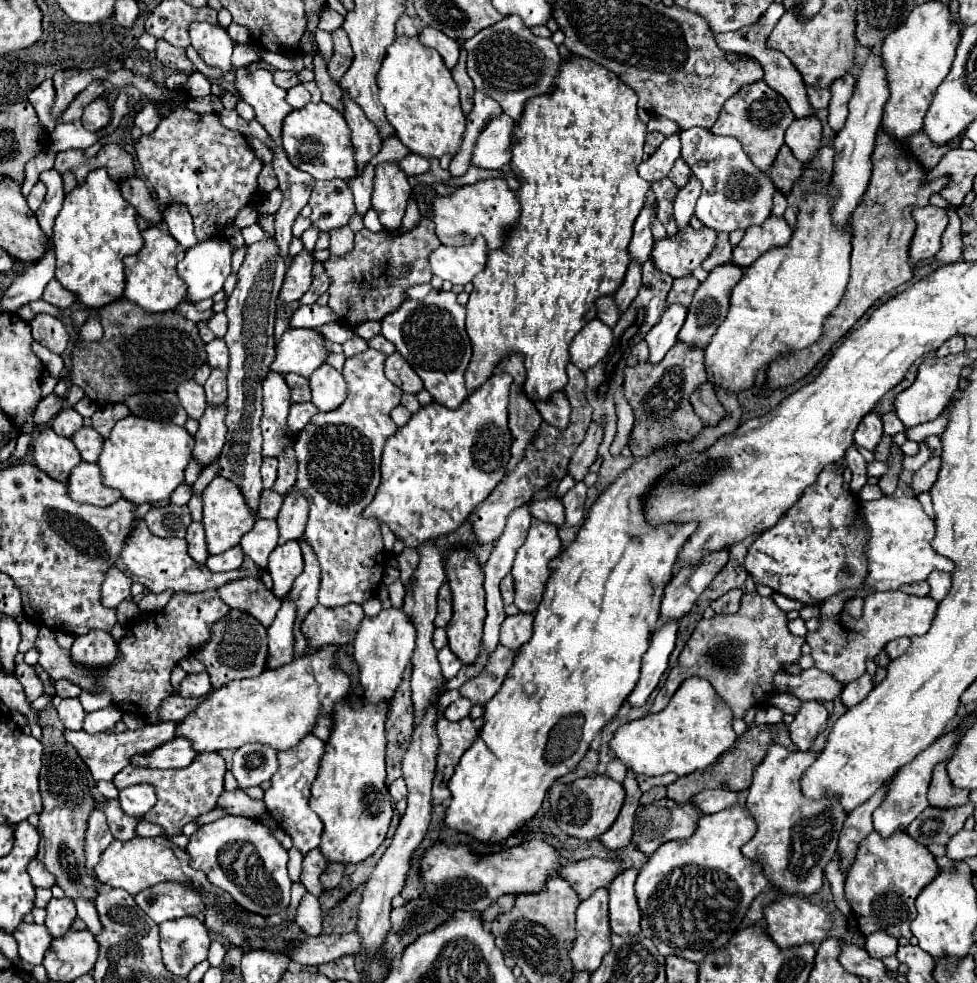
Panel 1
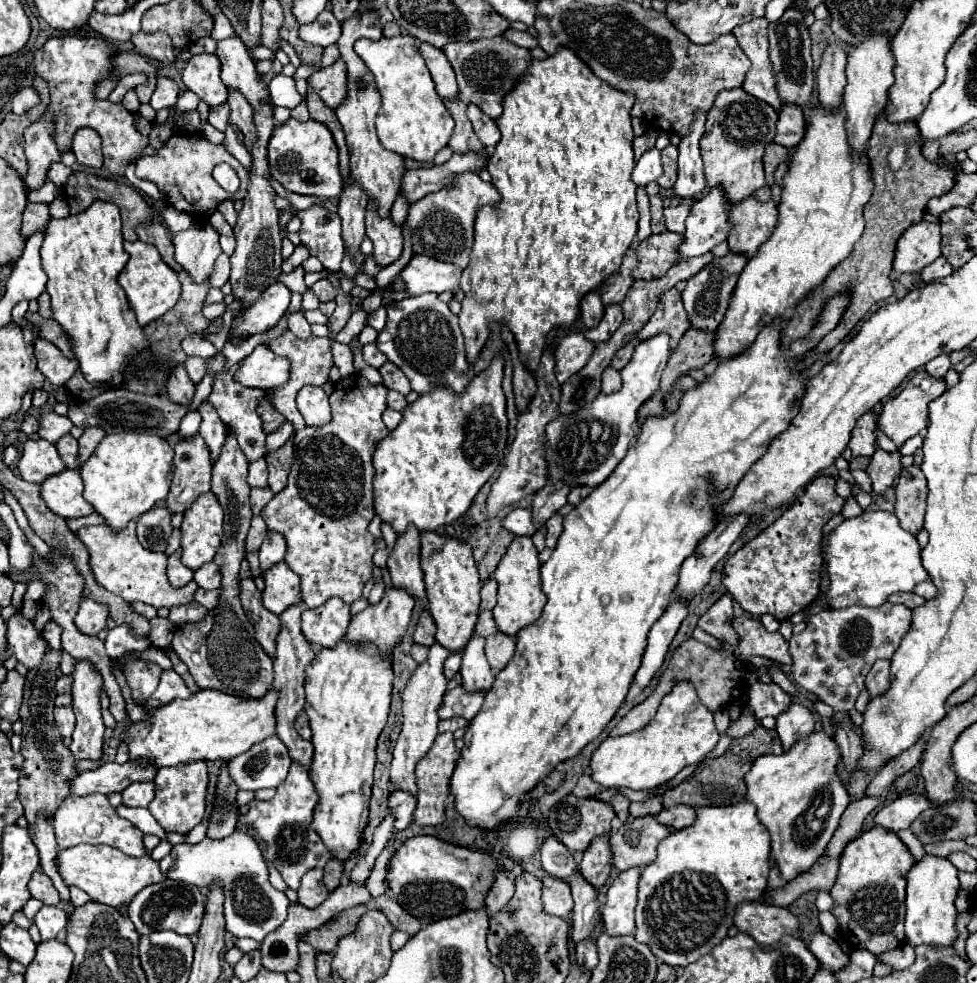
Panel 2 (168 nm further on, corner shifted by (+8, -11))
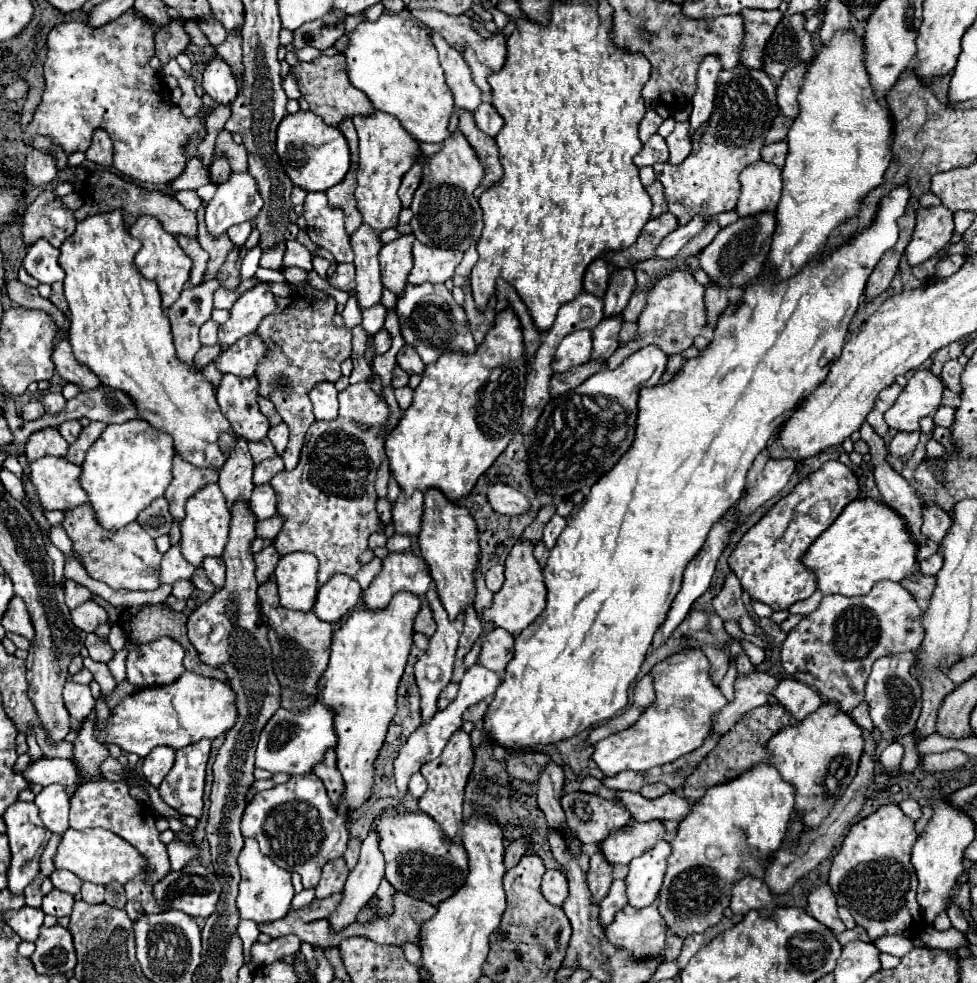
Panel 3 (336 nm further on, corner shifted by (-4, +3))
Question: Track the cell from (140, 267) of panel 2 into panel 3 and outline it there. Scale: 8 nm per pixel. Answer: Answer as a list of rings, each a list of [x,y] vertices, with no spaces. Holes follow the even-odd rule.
[[[150,216],[138,218],[130,226],[130,234],[142,242],[142,248],[140,248],[140,252],[134,258],[134,264],[136,264],[138,272],[144,278],[154,280],[158,284],[158,290],[160,290],[160,296],[162,296],[162,308],[164,310],[170,308],[180,298],[180,292],[184,290],[186,282],[190,280],[190,264],[192,262],[188,260],[184,250],[178,246],[176,238],[172,234],[164,232],[162,224],[156,218],[150,218]]]

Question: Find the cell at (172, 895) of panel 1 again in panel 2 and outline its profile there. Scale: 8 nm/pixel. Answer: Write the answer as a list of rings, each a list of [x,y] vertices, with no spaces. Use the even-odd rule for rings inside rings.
[[[164,880],[158,884],[150,884],[140,890],[136,898],[130,902],[130,920],[136,926],[138,934],[152,934],[158,930],[174,930],[184,936],[192,936],[198,932],[204,916],[204,894],[198,886],[188,886],[186,882]]]

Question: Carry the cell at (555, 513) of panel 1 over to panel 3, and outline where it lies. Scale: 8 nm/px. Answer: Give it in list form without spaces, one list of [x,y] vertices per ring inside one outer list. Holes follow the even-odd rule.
[[[504,484],[490,486],[488,500],[490,500],[492,508],[504,516],[520,516],[532,508],[528,498],[522,492],[514,490],[510,486],[504,486]]]

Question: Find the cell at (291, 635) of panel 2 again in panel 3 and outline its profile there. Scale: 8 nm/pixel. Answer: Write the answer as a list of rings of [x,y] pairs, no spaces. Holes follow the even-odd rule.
[[[332,748],[326,750],[324,754],[324,760],[318,762],[312,770],[318,778],[322,778],[328,794],[330,794],[330,800],[334,806],[340,804],[340,796],[344,792],[344,784],[342,784],[342,776],[340,776],[340,770],[336,768],[336,754]]]

